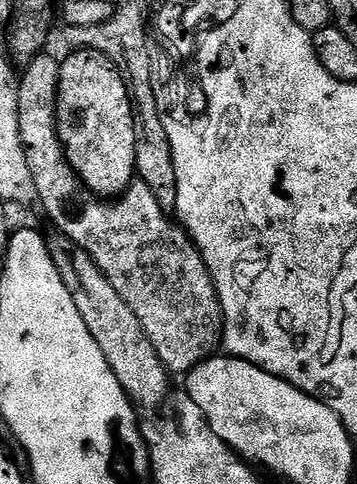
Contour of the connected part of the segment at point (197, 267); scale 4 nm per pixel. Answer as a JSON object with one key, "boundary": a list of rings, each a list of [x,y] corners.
{"boundary":[[[48,52],[39,54],[22,70],[22,77],[19,79],[18,128],[30,176],[34,176],[36,202],[57,225],[59,233],[72,242],[73,247],[91,256],[94,264],[122,296],[122,300],[130,306],[131,312],[134,312],[141,322],[146,336],[158,354],[158,359],[169,374],[187,376],[198,364],[213,357],[221,349],[224,341],[224,313],[214,280],[206,268],[200,249],[183,228],[174,224],[173,219],[162,208],[162,204],[158,204],[154,192],[150,192],[150,188],[146,188],[146,184],[142,181],[133,181],[132,185],[115,200],[92,200],[96,202],[86,203],[77,214],[68,211],[79,200],[80,194],[82,195],[82,183],[72,165],[66,160],[66,152],[58,140],[56,105],[60,62],[52,59],[49,54]]]}

